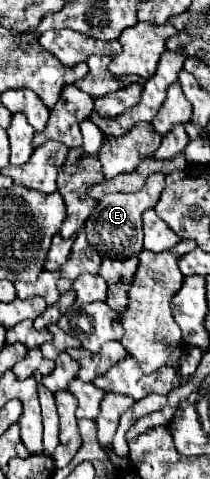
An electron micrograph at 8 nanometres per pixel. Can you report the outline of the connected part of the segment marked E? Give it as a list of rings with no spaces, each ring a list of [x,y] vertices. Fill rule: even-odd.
[[[164,173],[148,175],[144,187],[136,193],[112,193],[104,195],[94,207],[92,215],[86,221],[86,235],[90,245],[98,251],[100,257],[124,259],[142,251],[142,213],[156,207],[160,193],[164,189]]]

